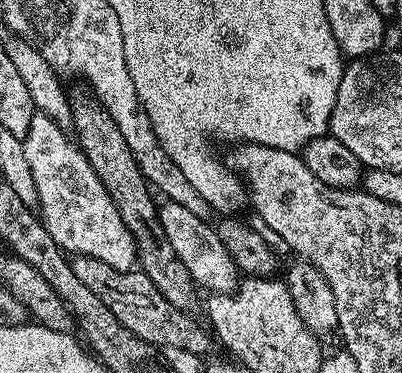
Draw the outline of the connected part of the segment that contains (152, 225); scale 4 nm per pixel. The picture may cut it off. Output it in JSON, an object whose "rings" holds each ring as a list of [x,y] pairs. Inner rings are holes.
{"rings":[[[88,91],[85,92],[79,93],[78,96],[74,95],[71,100],[73,105],[72,131],[75,133],[76,143],[85,153],[97,177],[103,182],[107,194],[111,194],[119,210],[119,218],[123,218],[127,230],[131,230],[133,246],[137,253],[137,264],[141,271],[151,278],[151,282],[154,283],[163,298],[178,307],[179,310],[192,313],[193,307],[197,304],[199,288],[194,283],[191,274],[188,273],[187,267],[175,254],[174,247],[167,240],[163,226],[160,225],[159,204],[157,200],[153,201],[154,193],[151,191],[151,185],[139,170],[119,126],[115,126],[109,111],[98,102],[96,96]]]}

